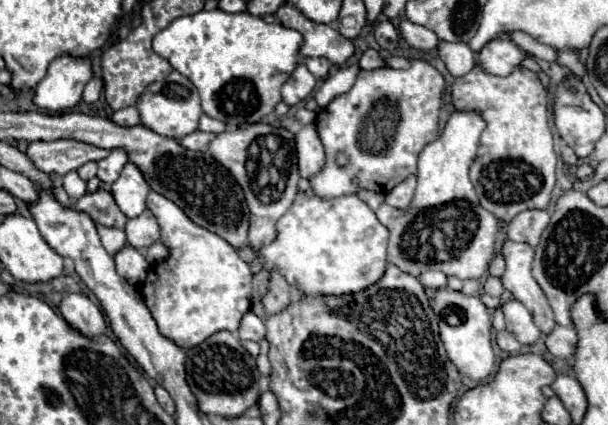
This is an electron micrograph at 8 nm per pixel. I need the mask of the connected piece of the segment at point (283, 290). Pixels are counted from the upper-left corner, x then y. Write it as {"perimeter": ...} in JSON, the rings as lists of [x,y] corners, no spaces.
{"perimeter":[[[270,271],[268,291],[262,299],[266,313],[272,315],[272,313],[278,313],[278,311],[286,309],[290,299],[292,299],[292,295],[290,295],[290,285],[286,283],[286,279],[278,271]]]}

